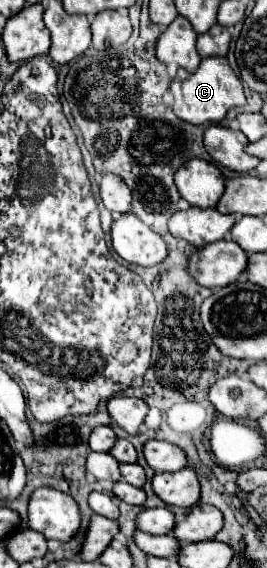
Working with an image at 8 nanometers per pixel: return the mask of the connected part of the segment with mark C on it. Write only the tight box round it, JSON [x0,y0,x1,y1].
[170,57,246,125]

